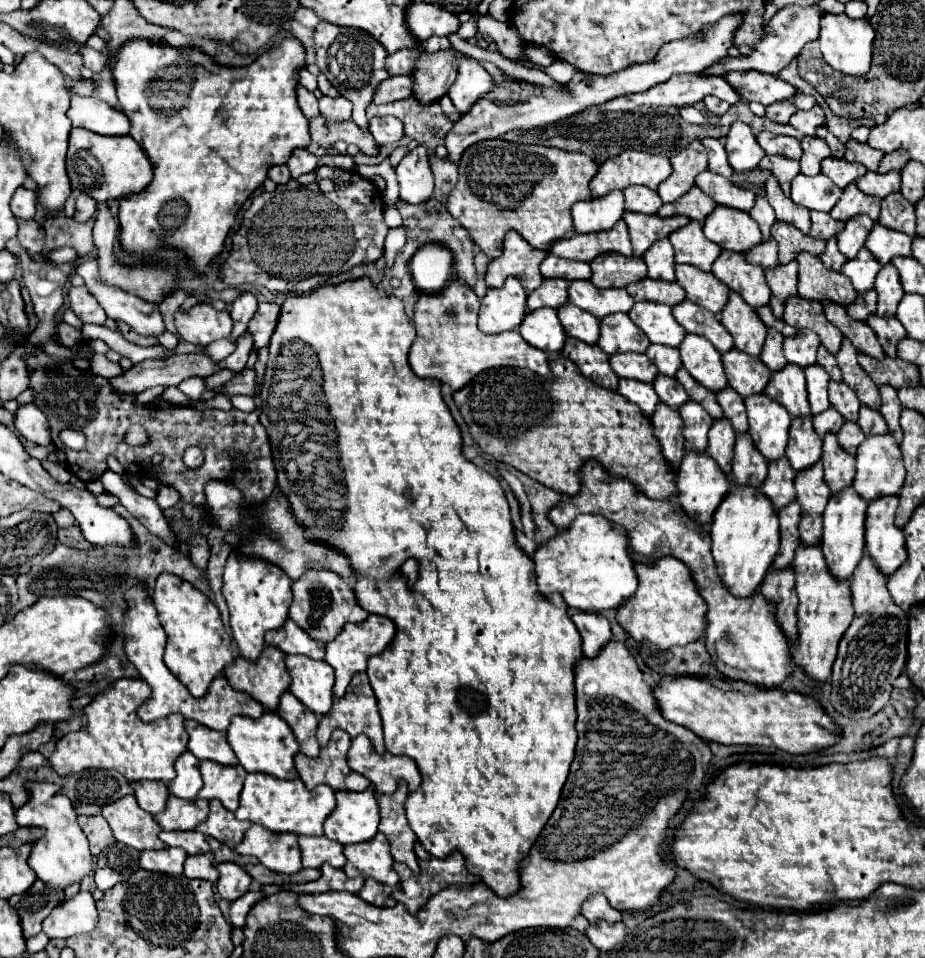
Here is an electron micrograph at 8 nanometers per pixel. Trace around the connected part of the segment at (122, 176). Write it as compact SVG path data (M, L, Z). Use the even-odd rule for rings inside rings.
M88 129L70 131L66 171L70 177L72 189L82 191L96 201L126 197L128 193L142 191L152 181L152 165L144 155L142 147L130 135L104 137ZM78 151L88 151L88 153L78 153Z

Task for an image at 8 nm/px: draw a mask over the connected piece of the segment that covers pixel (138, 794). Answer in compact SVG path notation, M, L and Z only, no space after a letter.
M136 781L132 783L132 787L134 787L134 797L144 811L158 815L166 809L170 793L162 781Z

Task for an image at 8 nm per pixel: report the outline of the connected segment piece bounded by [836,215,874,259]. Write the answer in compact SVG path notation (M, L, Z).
M856 215L856 217L848 219L844 229L836 235L838 247L848 259L856 257L856 253L864 247L866 235L872 229L872 225L874 225L874 221L868 219L868 215Z

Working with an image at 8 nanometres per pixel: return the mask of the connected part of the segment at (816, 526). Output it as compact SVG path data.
M822 463L796 473L796 501L802 505L799 532L801 543L817 545L822 541L823 512L828 503L828 483L824 479Z

